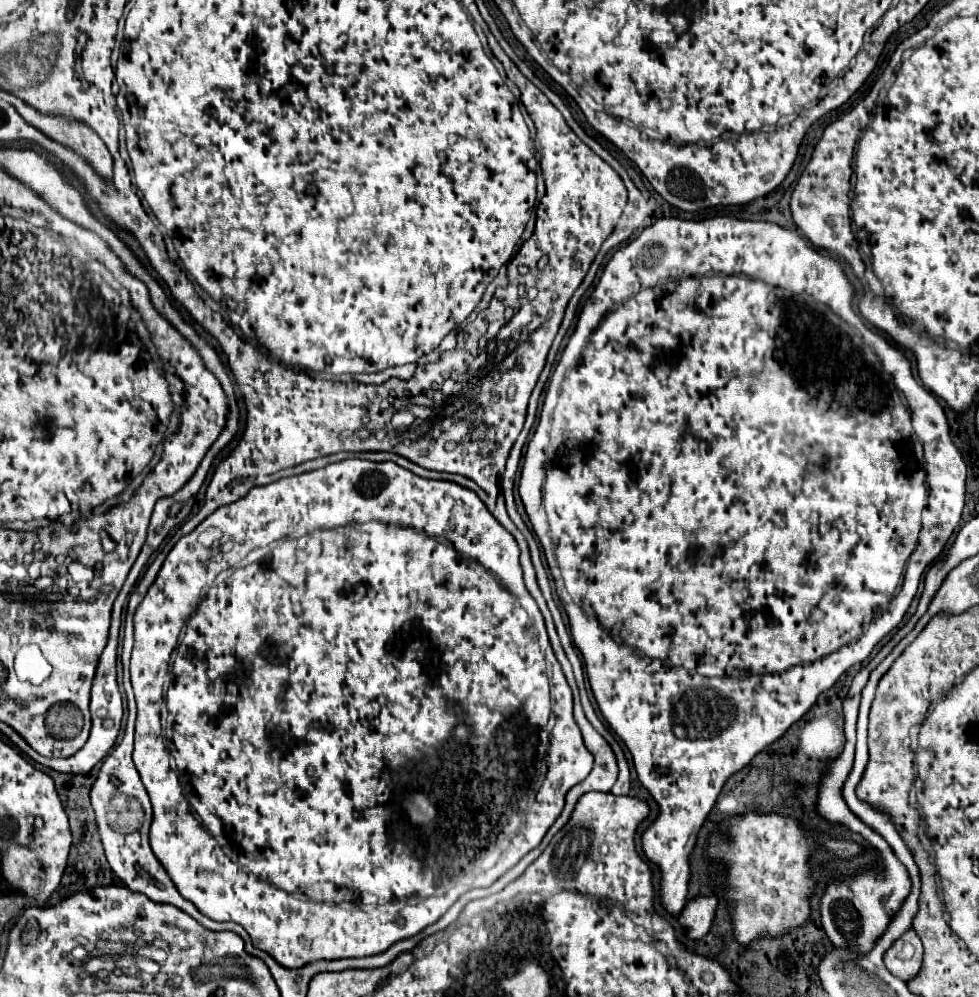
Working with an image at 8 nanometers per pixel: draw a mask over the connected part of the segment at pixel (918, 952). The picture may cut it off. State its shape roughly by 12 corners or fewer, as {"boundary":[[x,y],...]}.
{"boundary":[[916,931],[904,933],[884,955],[894,977],[914,979],[922,965]]}

